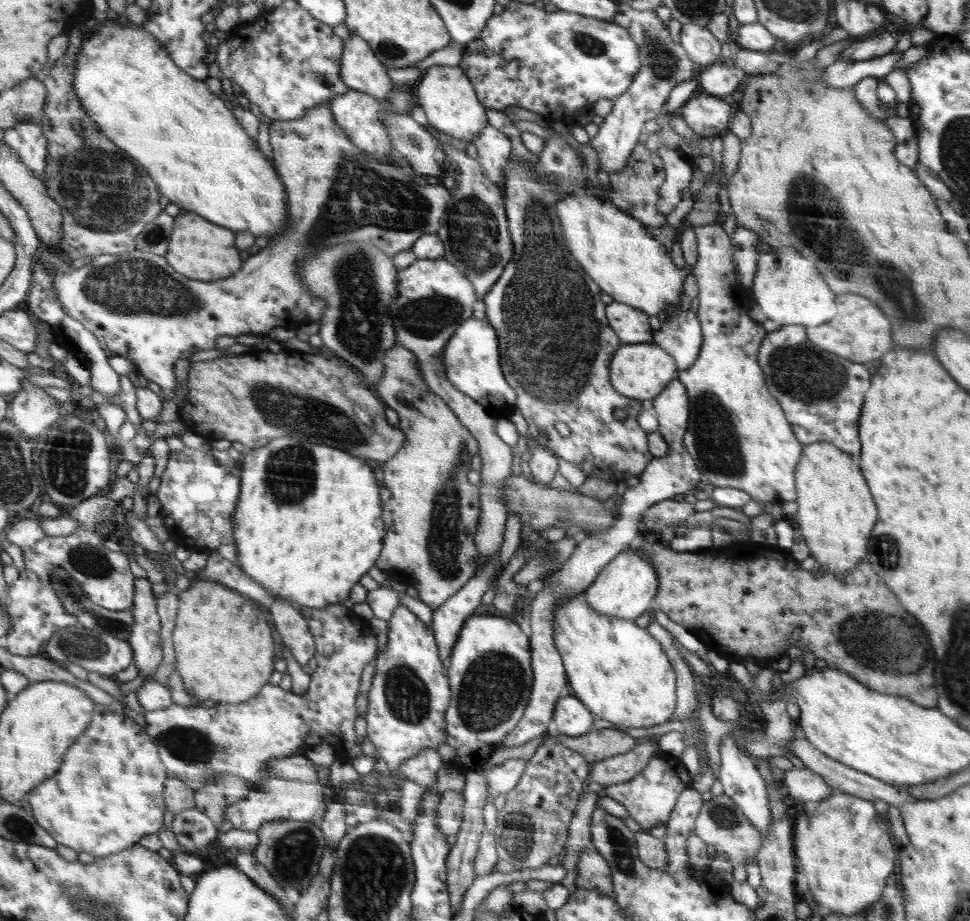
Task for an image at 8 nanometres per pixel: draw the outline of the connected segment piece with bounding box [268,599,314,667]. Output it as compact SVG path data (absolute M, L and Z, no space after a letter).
M276 599L268 610L274 619L274 629L278 630L280 643L292 653L300 667L308 664L314 656L314 636L308 632L306 620L292 608L292 604Z

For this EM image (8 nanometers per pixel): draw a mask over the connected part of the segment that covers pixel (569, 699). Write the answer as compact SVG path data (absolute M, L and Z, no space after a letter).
M566 692L555 704L552 725L566 736L580 736L588 732L594 718L592 711L573 693Z

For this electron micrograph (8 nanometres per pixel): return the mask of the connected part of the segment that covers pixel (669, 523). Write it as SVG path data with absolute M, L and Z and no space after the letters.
M666 499L652 505L645 514L641 516L641 530L662 530L663 528L676 528L684 523L688 516L696 512L694 505L687 501L676 501Z

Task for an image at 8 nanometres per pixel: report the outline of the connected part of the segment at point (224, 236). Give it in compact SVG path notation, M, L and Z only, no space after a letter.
M197 213L179 215L166 256L170 265L181 274L212 283L233 278L242 271L242 256L237 247L237 231L220 226Z

